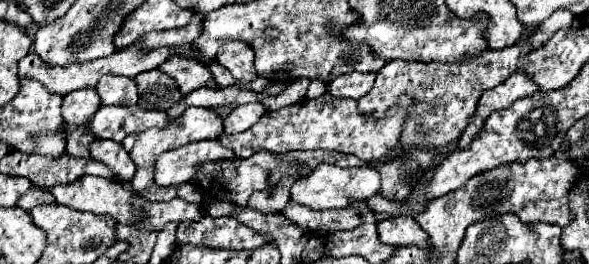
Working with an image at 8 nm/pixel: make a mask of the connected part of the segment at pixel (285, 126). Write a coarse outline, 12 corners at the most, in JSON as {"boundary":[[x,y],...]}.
{"boundary":[[410,97],[382,119],[354,99],[302,99],[220,141],[256,151],[334,149],[380,161],[398,147]]}

